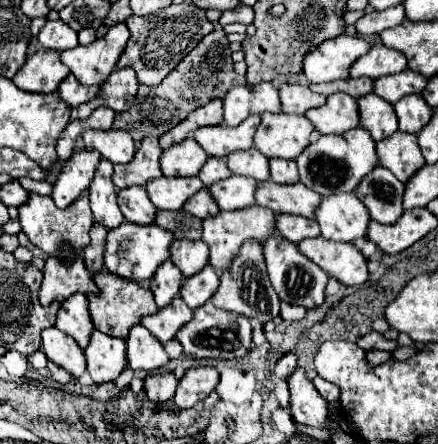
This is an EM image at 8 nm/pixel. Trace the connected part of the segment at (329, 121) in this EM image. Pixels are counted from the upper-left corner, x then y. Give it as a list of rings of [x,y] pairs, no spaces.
[[[334,93],[320,109],[306,113],[314,129],[322,135],[340,135],[358,127],[358,103],[346,93]]]

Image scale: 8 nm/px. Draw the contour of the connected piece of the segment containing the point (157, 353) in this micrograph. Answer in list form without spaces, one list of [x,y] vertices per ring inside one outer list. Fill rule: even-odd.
[[[142,325],[132,327],[126,343],[128,343],[128,365],[132,369],[152,371],[160,369],[170,361],[162,343],[156,341],[156,337],[148,333],[148,329]]]

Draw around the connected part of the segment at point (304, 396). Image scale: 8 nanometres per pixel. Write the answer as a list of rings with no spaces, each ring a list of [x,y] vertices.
[[[296,369],[288,377],[290,387],[290,413],[296,423],[312,425],[312,427],[326,427],[328,425],[328,403],[316,391],[314,383],[306,377],[304,369]]]

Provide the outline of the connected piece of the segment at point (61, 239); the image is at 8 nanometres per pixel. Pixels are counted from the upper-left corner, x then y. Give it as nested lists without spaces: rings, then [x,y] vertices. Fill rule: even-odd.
[[[84,191],[68,209],[56,209],[56,205],[50,197],[32,193],[28,203],[20,205],[18,211],[20,211],[22,231],[28,235],[32,245],[42,249],[46,255],[68,259],[68,257],[74,257],[74,253],[78,249],[84,249],[90,243],[88,231],[94,221],[92,221],[92,211],[88,209],[88,191]]]

